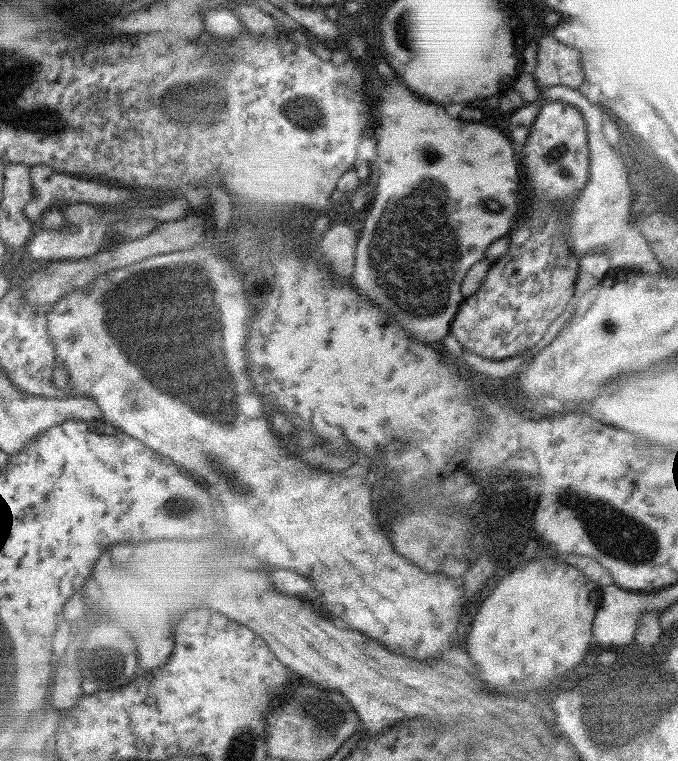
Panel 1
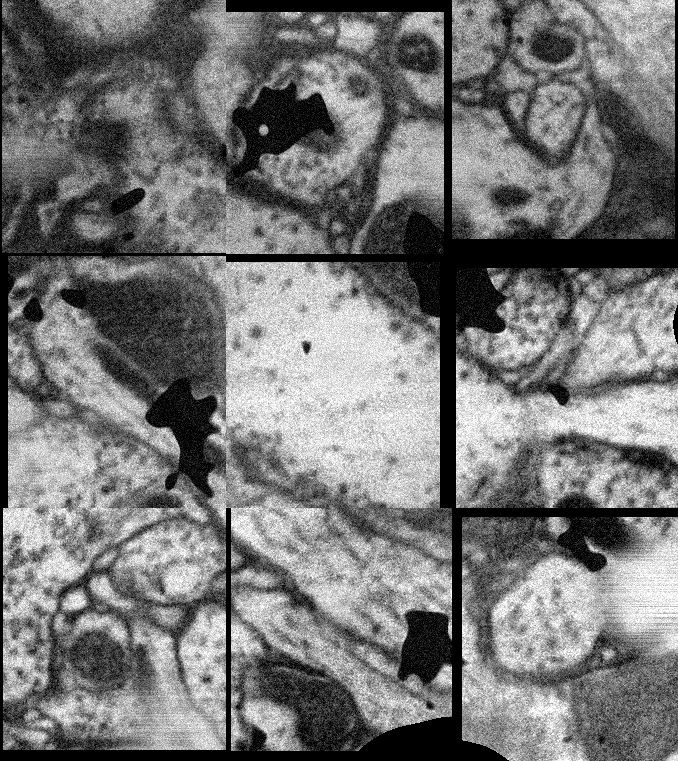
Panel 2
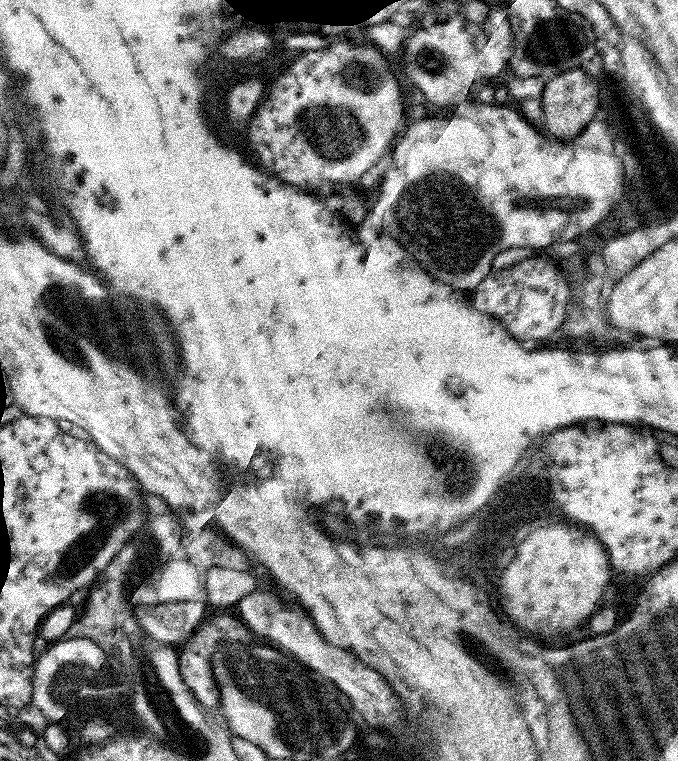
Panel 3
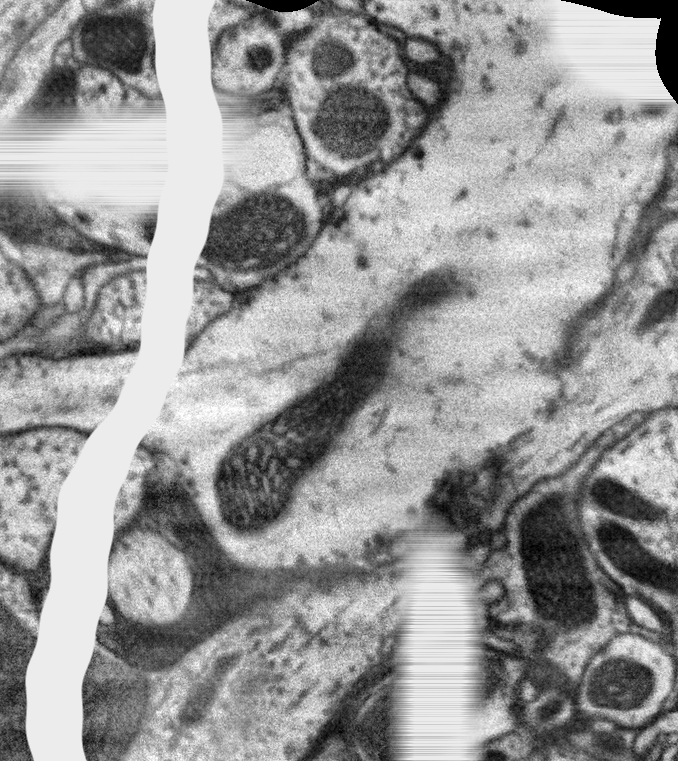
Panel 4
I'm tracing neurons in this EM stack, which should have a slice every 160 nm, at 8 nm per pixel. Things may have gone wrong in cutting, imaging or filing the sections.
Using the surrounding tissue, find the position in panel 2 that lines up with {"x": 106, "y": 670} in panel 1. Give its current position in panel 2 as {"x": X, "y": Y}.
{"x": 108, "y": 658}

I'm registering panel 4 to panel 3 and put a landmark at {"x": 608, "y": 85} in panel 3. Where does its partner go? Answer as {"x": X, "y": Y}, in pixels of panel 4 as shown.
{"x": 60, "y": 94}

